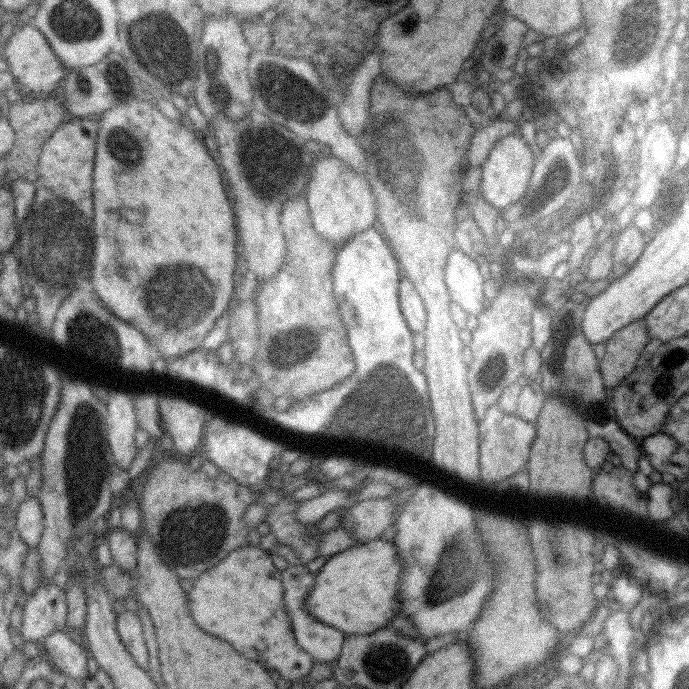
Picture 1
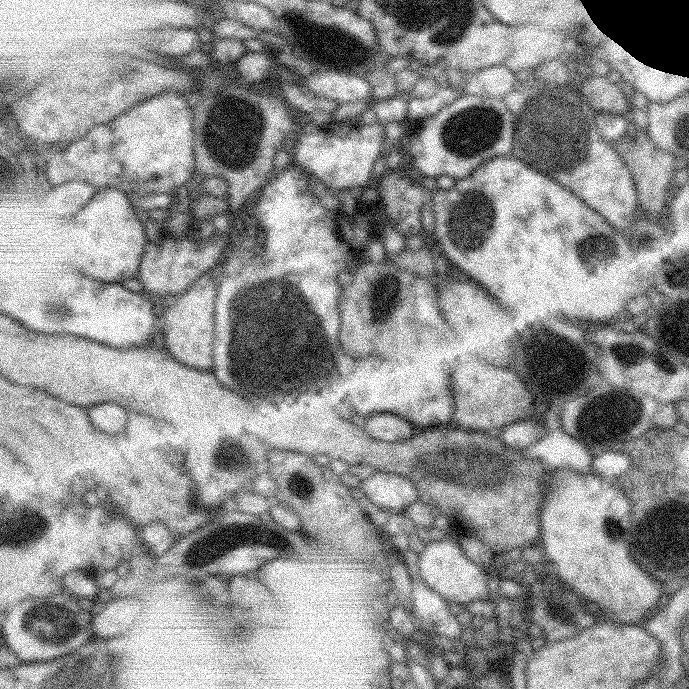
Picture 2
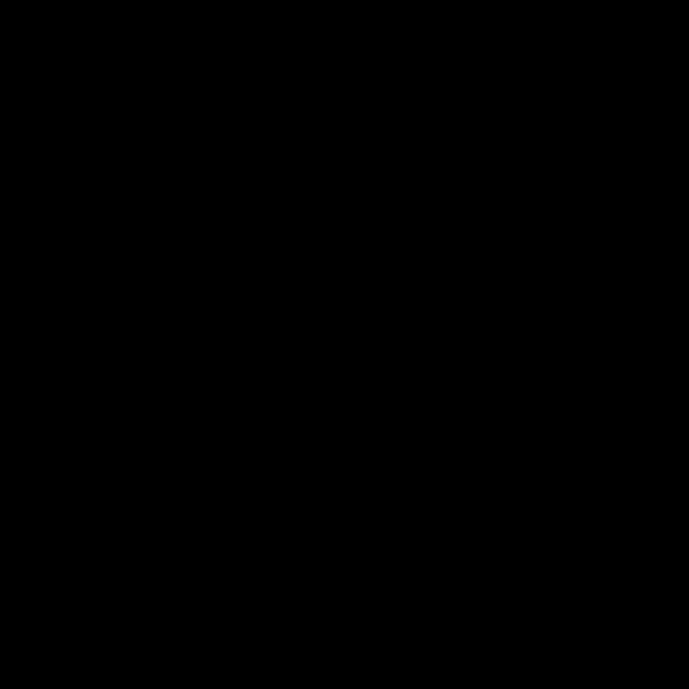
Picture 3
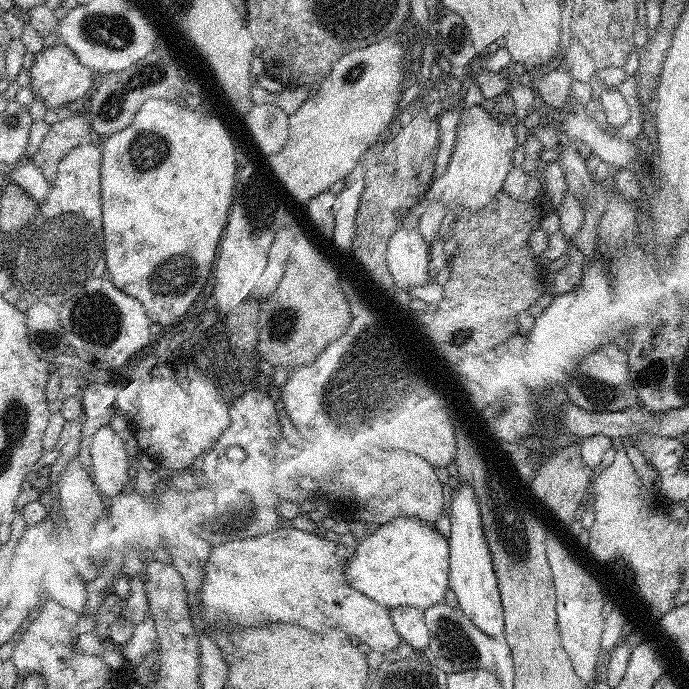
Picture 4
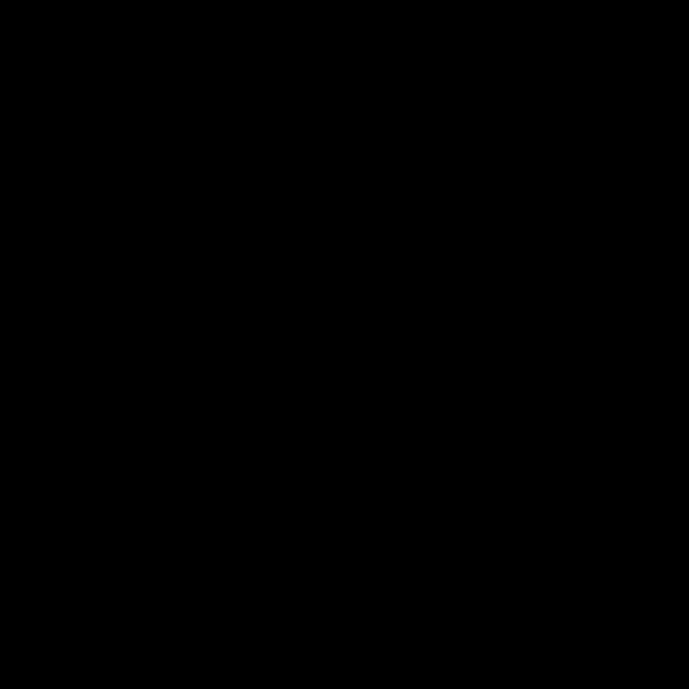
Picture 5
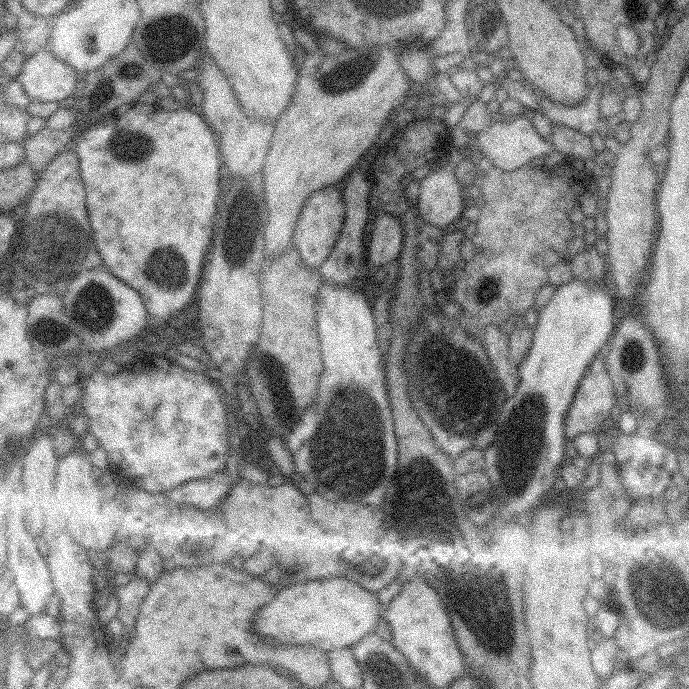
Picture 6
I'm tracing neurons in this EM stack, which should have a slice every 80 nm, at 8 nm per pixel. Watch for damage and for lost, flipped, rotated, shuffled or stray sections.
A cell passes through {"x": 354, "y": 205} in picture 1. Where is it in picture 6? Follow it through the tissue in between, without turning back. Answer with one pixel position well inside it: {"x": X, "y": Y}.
{"x": 319, "y": 228}

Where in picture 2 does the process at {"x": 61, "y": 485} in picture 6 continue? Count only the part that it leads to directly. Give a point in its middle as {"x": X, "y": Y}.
{"x": 343, "y": 87}

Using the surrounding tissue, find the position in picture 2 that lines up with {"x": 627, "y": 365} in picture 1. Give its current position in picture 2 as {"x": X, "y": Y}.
{"x": 232, "y": 596}

